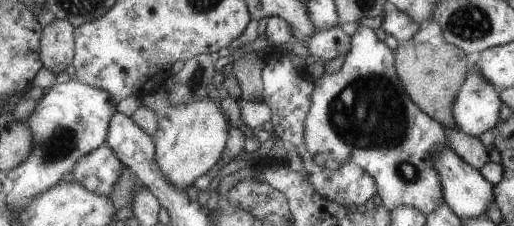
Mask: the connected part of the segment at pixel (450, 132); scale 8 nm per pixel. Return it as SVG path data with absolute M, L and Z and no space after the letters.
M445 128L443 132L450 143L449 147L455 152L455 155L458 155L471 167L479 170L488 161L489 149L486 149L478 137L449 128Z

